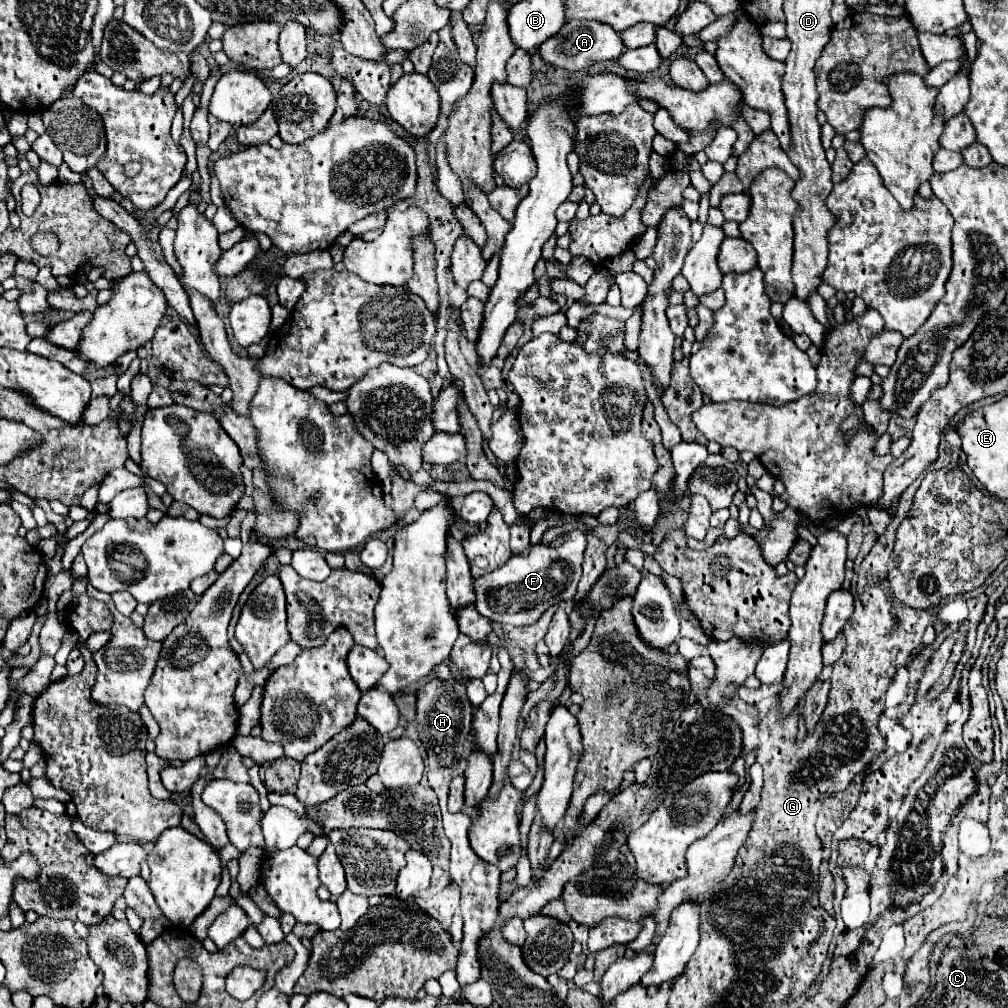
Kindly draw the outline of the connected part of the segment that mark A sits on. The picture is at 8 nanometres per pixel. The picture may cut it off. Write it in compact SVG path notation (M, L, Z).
M567 21L561 31L555 37L549 37L541 47L539 53L545 61L567 69L567 71L579 71L587 69L589 65L595 65L599 61L611 61L625 53L625 45L621 35L605 23L599 21Z

